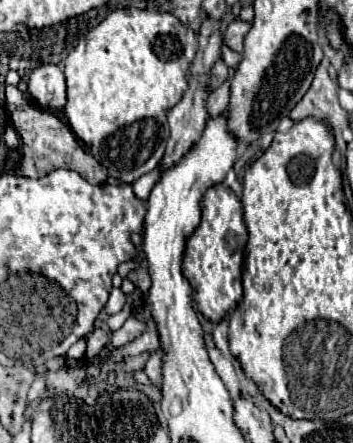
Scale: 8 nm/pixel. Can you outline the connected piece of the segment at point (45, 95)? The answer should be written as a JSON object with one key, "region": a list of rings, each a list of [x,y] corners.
{"region":[[[62,63],[42,65],[32,71],[28,79],[30,95],[48,111],[58,111],[66,103],[66,81]]]}

